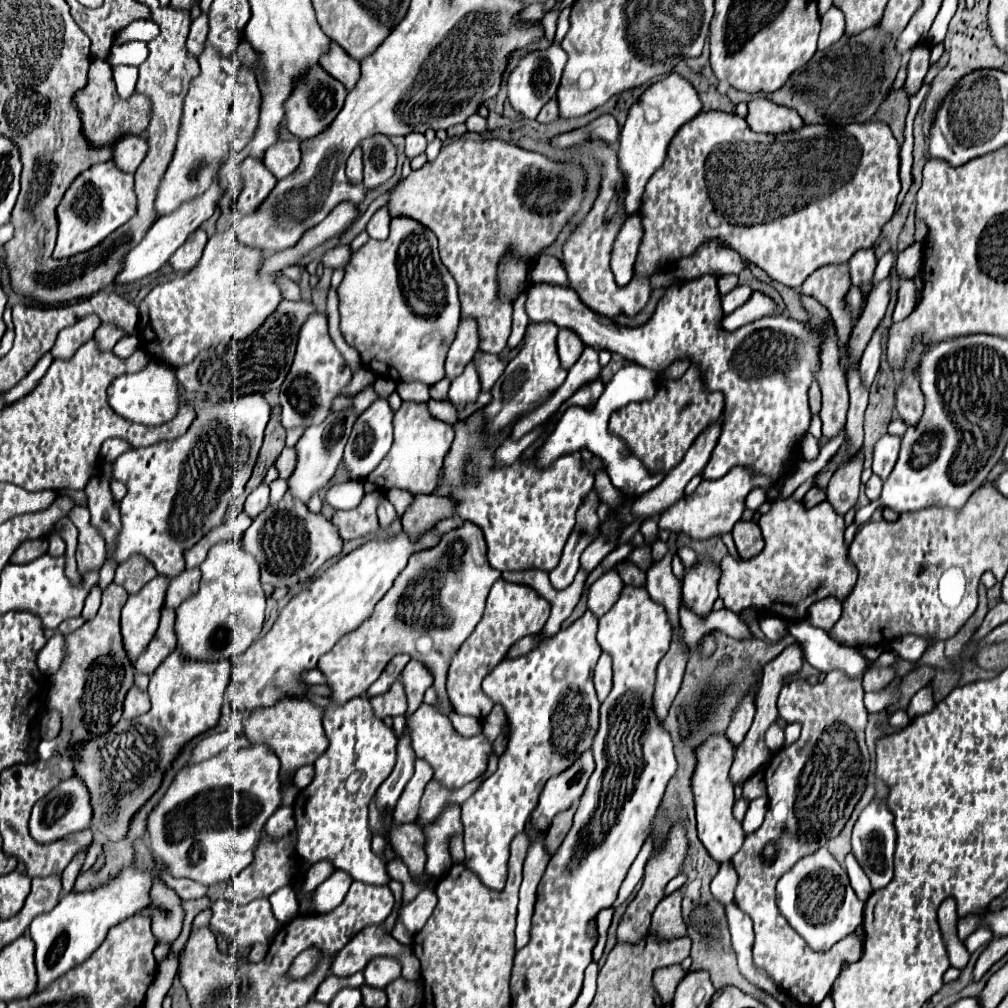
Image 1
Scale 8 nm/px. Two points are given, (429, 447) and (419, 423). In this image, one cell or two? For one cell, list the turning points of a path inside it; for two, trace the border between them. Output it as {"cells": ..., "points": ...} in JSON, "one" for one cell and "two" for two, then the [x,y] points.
{"cells":"one","points":[[422,435]]}

